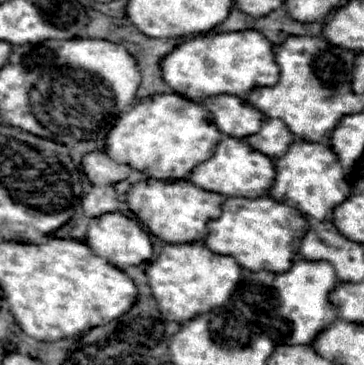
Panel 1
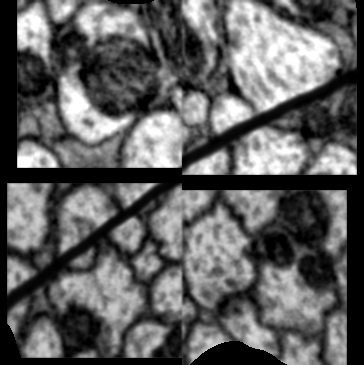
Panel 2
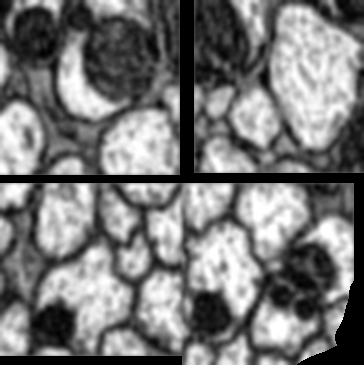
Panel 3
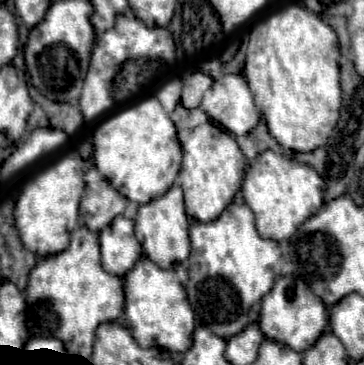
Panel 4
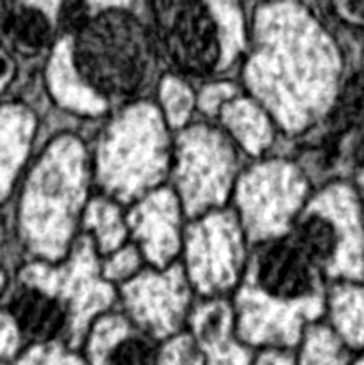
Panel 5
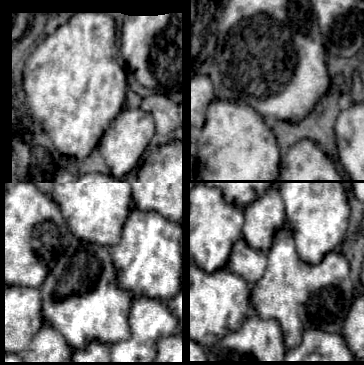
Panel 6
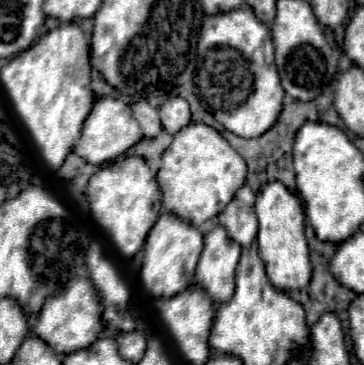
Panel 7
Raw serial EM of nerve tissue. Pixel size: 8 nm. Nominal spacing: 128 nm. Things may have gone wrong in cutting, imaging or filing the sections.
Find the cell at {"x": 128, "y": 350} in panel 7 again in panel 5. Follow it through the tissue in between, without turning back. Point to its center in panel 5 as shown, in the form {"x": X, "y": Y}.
{"x": 211, "y": 324}

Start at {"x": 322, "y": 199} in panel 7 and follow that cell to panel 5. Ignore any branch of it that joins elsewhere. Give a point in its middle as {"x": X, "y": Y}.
{"x": 0, "y": 147}

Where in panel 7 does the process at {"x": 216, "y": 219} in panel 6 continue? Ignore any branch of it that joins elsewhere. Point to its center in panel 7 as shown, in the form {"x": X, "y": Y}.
{"x": 170, "y": 260}

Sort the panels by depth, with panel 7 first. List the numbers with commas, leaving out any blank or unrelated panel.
7, 4, 3, 2, 1, 6, 5

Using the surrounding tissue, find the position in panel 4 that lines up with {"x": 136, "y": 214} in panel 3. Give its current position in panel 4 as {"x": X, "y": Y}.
{"x": 120, "y": 205}

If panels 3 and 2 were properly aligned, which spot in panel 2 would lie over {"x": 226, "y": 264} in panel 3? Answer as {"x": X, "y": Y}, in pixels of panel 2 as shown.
{"x": 224, "y": 245}

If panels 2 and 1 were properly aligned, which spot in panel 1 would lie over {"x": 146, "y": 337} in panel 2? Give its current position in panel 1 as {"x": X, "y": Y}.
{"x": 351, "y": 141}

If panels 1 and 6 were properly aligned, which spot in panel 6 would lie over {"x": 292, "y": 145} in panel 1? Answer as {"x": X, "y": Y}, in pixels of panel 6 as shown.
{"x": 239, "y": 283}

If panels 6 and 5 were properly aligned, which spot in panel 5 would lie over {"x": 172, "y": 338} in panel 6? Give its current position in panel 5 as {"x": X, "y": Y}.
{"x": 193, "y": 337}

